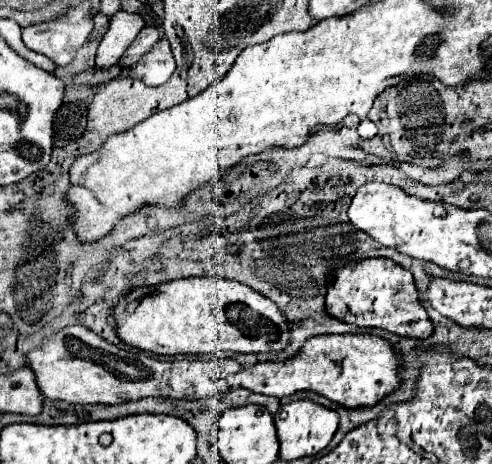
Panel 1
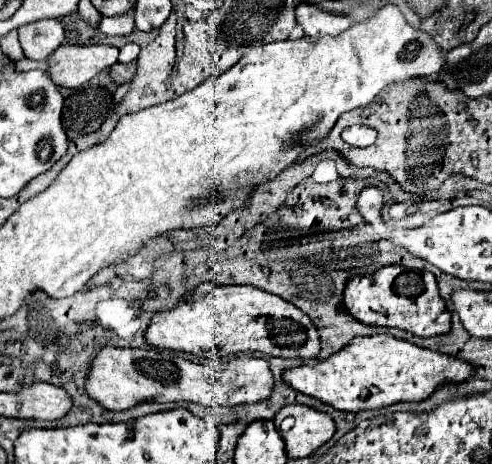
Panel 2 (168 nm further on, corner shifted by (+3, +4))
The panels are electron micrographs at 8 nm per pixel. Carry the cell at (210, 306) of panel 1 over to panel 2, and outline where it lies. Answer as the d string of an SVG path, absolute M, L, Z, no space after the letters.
M203 282L171 310L155 312L145 340L149 346L211 358L233 352L261 352L281 358L311 358L319 354L317 328L297 306L277 294L253 286L217 286Z

